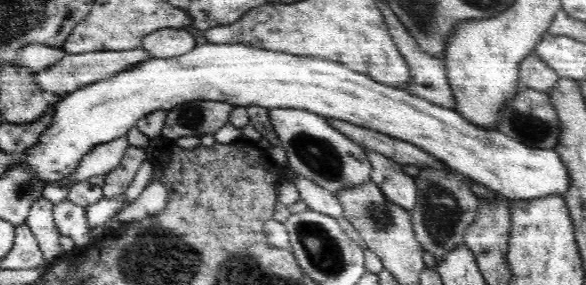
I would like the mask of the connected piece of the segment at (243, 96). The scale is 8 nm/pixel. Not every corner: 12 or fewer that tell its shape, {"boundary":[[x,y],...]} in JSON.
{"boundary":[[197,44],[58,100],[16,163],[47,185],[156,110],[294,108],[404,140],[510,202],[530,148],[328,59]]}

